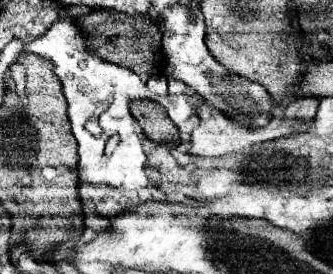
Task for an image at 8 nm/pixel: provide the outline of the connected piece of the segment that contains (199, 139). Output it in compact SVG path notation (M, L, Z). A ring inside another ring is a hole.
M199 103L197 107L197 115L201 119L199 127L191 131L191 147L189 147L189 155L193 157L223 157L229 153L237 153L243 151L255 143L263 143L263 141L271 141L271 139L279 139L279 137L287 137L293 133L303 133L309 131L313 123L287 123L281 117L273 117L271 123L267 123L267 127L261 127L259 131L249 129L249 127L239 127L239 123L231 123L231 119L223 119L223 115L219 115L219 111L211 111L211 107L203 107L203 103Z

